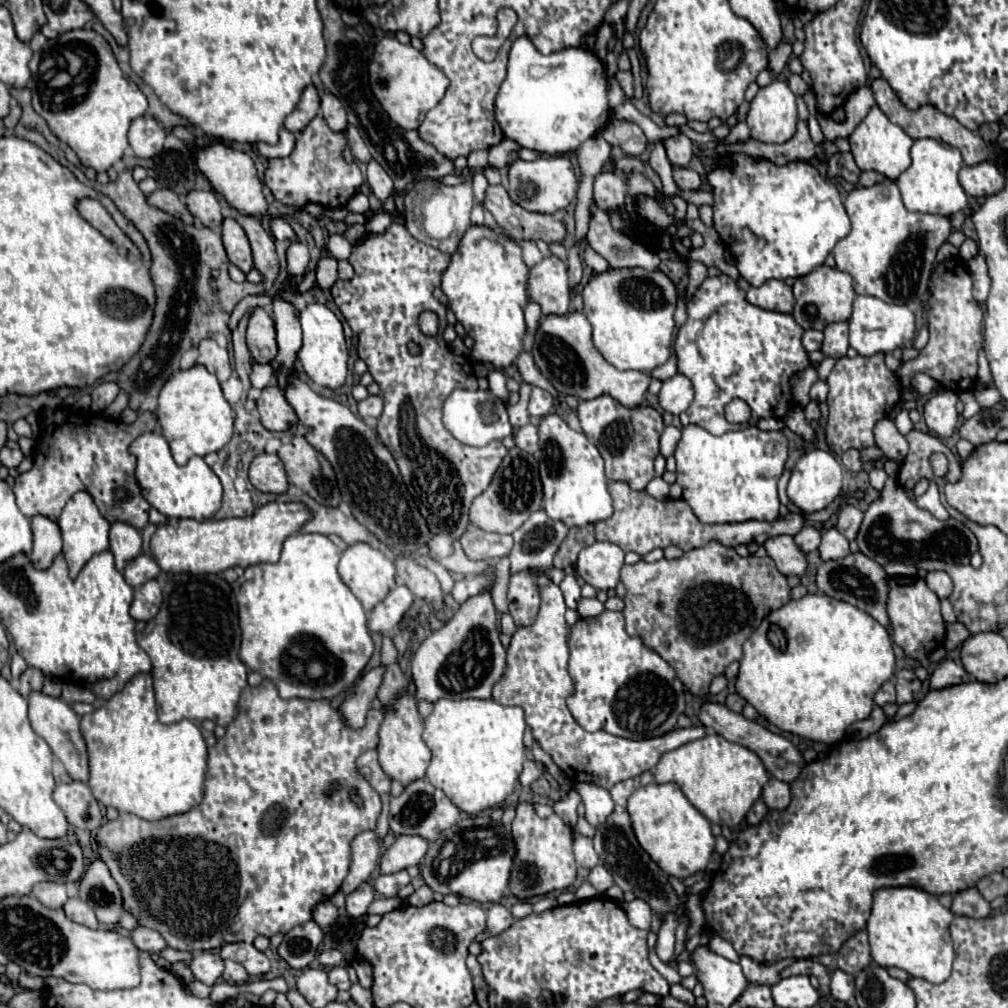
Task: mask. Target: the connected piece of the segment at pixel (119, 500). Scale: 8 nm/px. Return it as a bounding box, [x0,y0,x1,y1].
[15,408,155,530]

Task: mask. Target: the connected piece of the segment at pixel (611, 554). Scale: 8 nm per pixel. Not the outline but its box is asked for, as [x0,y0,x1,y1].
[577,542,625,591]

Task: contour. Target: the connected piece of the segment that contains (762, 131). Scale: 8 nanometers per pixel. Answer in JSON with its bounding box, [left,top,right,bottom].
[747,80,797,144]

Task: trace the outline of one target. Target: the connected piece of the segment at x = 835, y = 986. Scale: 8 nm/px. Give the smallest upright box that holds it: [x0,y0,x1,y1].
[831,968,855,1002]

